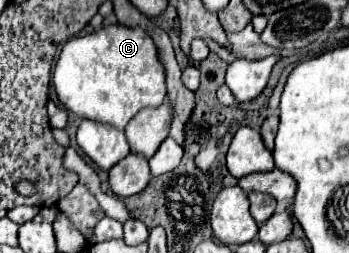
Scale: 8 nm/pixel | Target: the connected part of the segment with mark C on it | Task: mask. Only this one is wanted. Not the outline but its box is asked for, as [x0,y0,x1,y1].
[54,26,166,130]

